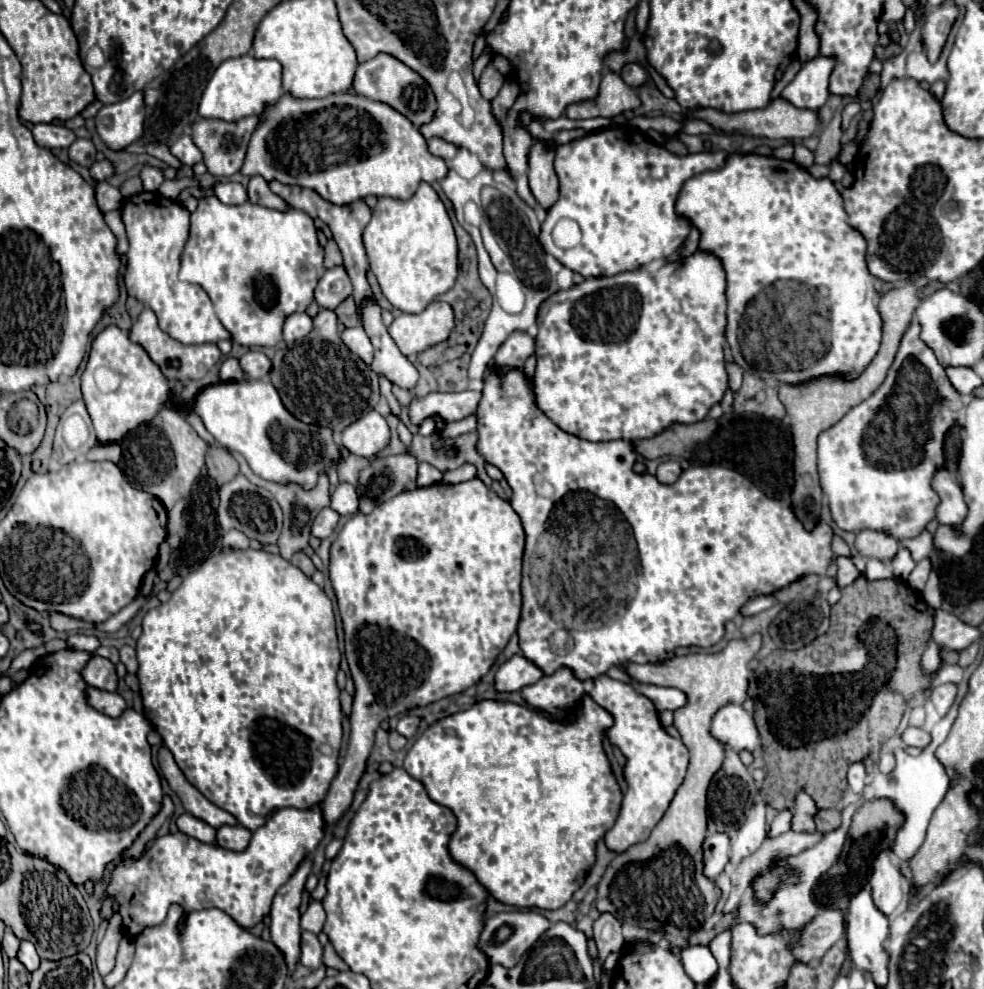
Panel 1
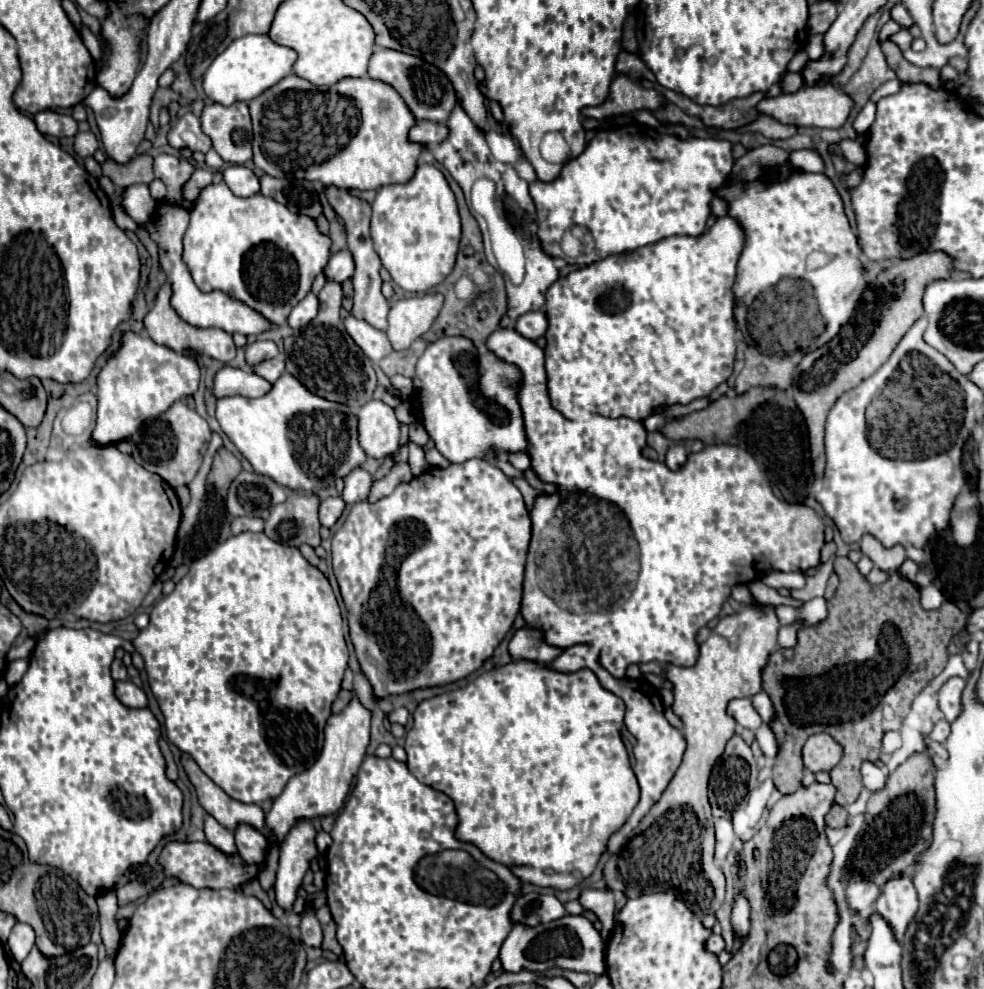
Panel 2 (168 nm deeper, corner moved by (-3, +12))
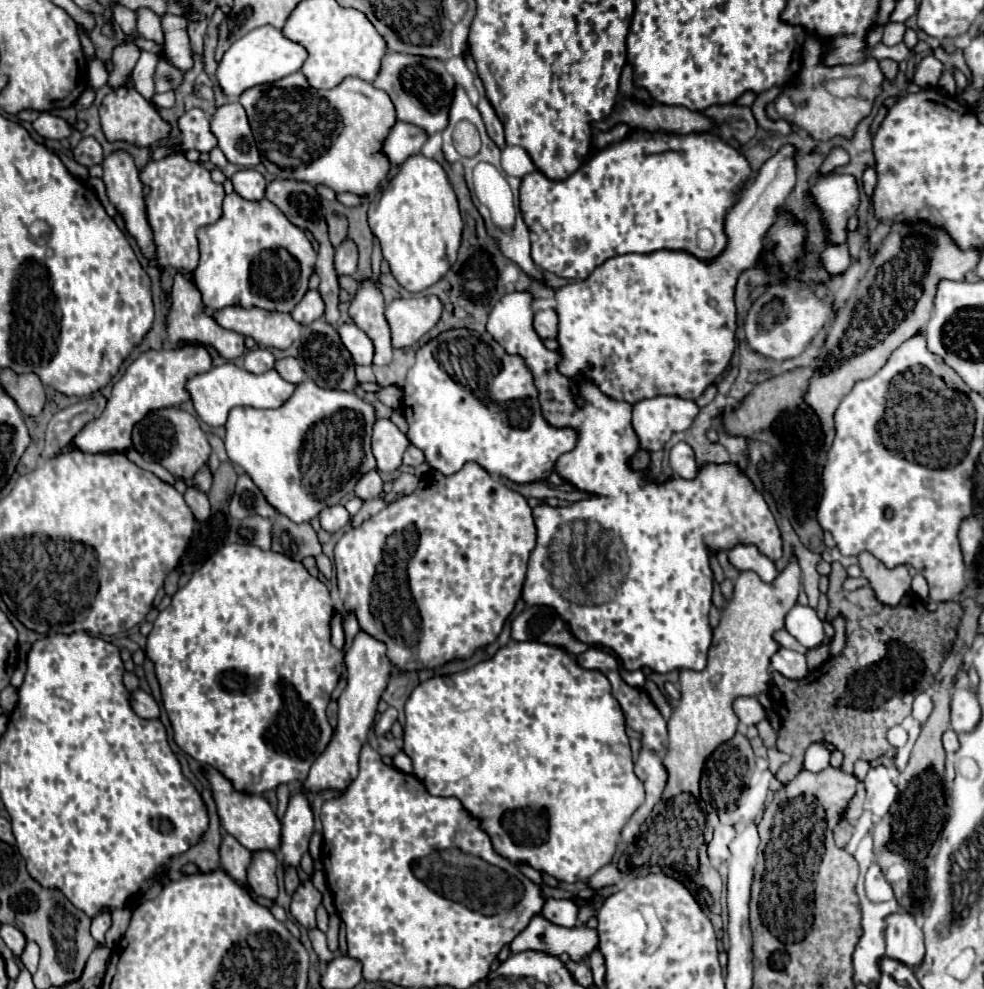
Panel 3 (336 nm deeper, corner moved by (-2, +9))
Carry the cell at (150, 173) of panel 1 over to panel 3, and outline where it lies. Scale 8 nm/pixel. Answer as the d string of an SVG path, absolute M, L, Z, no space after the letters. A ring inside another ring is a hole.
M177 153L159 161L149 161L141 171L141 181L151 187L147 197L147 215L159 247L161 267L175 267L193 271L199 261L197 229L215 223L221 215L221 201L225 197L223 185L215 183L209 171L201 163L187 161L185 155Z

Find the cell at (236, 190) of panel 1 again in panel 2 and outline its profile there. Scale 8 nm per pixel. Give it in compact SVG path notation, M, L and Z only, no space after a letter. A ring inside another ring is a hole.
M228 166L228 168L224 168L222 174L224 174L224 182L236 196L248 198L248 196L254 196L260 192L258 176L246 166Z

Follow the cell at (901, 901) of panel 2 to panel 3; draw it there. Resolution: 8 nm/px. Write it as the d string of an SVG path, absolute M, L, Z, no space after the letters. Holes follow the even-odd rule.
M897 911L887 915L885 927L885 947L887 957L899 959L909 967L915 967L923 961L923 931L915 921L915 915L907 911Z

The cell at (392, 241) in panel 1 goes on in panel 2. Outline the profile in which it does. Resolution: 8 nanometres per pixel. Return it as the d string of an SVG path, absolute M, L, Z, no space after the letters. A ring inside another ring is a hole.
M418 164L406 184L388 184L372 202L370 232L374 250L392 280L406 292L426 292L438 286L454 268L462 233L454 192L434 164Z

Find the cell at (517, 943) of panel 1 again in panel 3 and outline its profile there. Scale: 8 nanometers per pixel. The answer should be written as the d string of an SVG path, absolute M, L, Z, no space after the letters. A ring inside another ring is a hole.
M545 899L541 915L561 927L575 927L577 925L577 911L579 907L569 899Z

